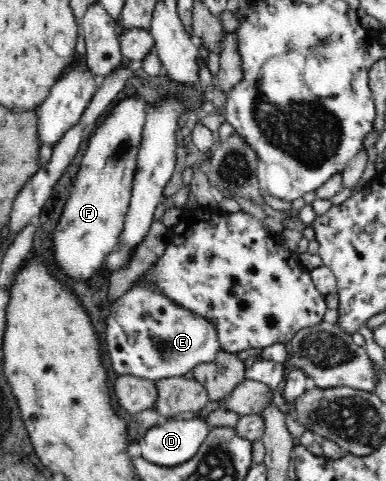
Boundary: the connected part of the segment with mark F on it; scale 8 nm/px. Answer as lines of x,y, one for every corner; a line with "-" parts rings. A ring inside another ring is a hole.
143,97
124,98
103,116
91,133
86,154
51,238
55,267
71,279
89,279
95,275
119,243
131,203
147,106

